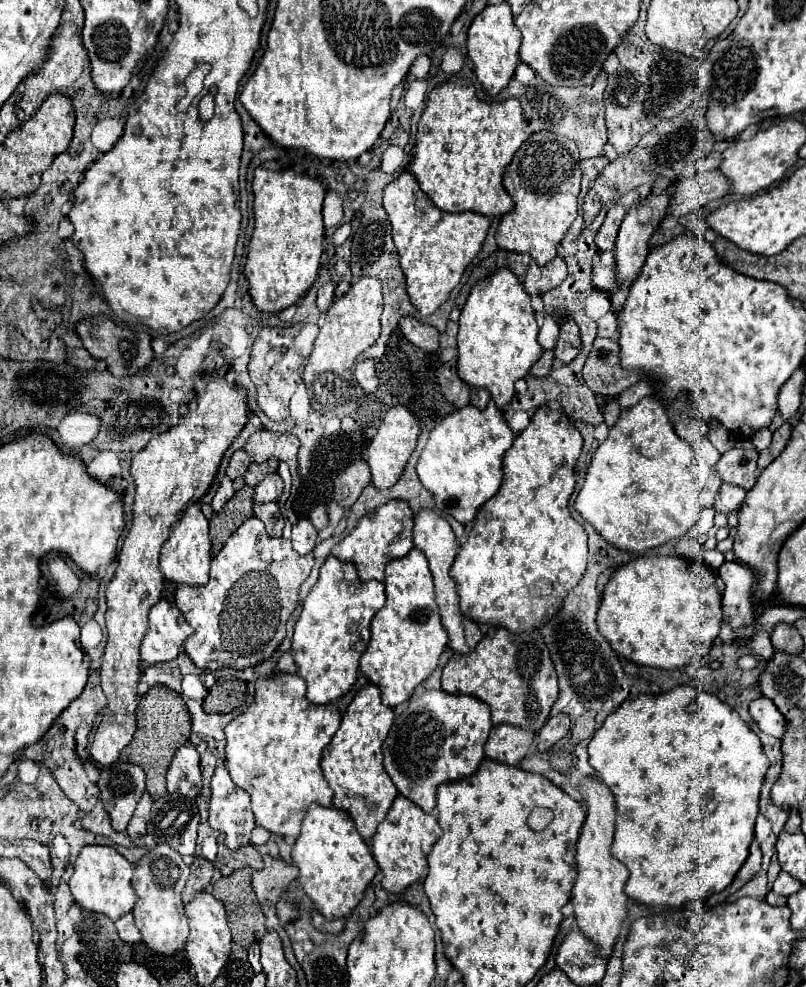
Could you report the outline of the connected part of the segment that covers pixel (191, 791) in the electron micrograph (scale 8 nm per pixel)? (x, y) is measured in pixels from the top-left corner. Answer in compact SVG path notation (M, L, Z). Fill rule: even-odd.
M182 745L168 769L168 793L178 793L184 797L196 797L202 789L200 777L200 757L194 745Z

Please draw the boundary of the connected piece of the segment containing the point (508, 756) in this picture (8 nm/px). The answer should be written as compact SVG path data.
M498 725L490 731L490 737L484 745L486 759L518 765L534 743L534 733L514 727L514 725Z

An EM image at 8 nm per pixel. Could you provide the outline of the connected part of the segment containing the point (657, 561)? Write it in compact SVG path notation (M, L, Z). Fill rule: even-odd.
M644 555L638 557L620 569L610 577L610 581L604 587L596 625L598 631L606 637L612 651L636 665L648 665L658 669L678 669L692 661L698 661L704 657L710 647L714 645L714 639L718 637L720 629L720 595L716 589L716 577L714 571L710 571L704 565L704 571L694 571L694 565L678 555L672 557L658 557L658 555Z

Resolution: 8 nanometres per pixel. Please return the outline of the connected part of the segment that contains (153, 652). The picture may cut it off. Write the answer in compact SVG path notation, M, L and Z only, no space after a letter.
M160 599L150 609L150 631L144 637L140 655L148 665L166 663L176 659L184 651L184 641L194 633L186 623L178 607L166 599Z

